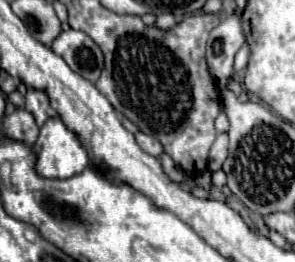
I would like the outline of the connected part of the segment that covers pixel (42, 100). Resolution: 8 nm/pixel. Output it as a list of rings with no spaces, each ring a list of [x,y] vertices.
[[[28,89],[26,93],[26,109],[34,115],[36,123],[42,127],[50,117],[56,117],[58,113],[50,107],[48,103],[48,97],[42,93],[42,91],[34,91],[34,89]]]

